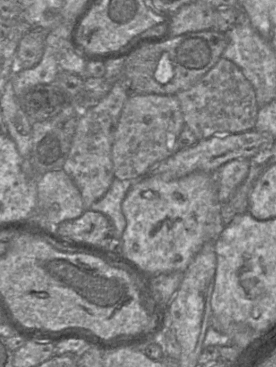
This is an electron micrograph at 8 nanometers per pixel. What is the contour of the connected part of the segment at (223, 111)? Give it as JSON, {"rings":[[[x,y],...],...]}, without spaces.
{"rings":[[[221,57],[198,82],[188,89],[179,91],[175,96],[181,106],[184,124],[193,131],[198,141],[212,136],[229,135],[254,129],[259,109],[255,90],[241,69],[226,58]]]}

